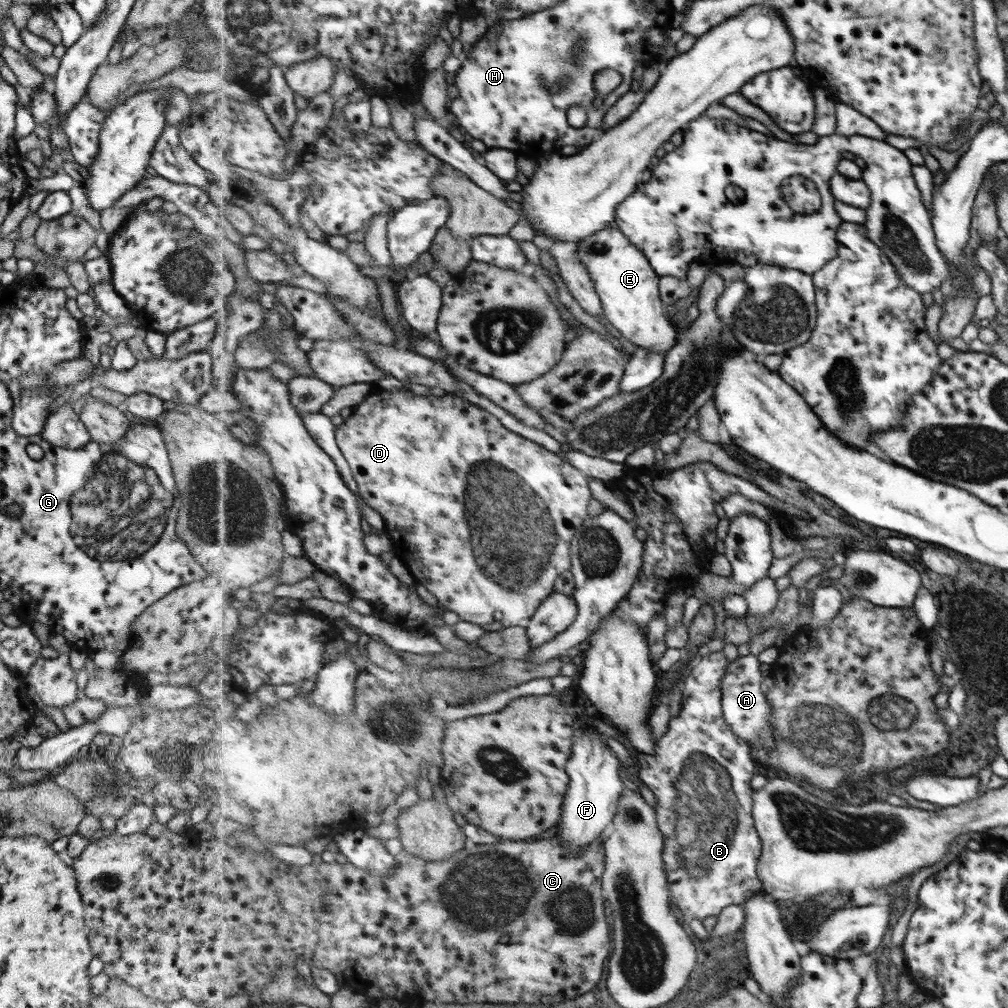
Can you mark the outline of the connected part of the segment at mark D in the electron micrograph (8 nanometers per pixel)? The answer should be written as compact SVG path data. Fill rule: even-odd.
M374 386L357 406L351 408L349 417L335 426L335 440L349 461L353 477L359 484L360 496L385 519L385 532L390 535L396 556L408 565L416 580L436 597L439 608L453 611L460 620L478 624L486 631L529 626L541 603L555 592L557 578L571 568L571 542L588 517L589 502L594 498L585 474L541 444L507 430L491 412L451 393L443 397L425 396Z

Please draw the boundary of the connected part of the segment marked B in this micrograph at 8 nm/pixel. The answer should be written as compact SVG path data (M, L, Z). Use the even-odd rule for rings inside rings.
M722 651L705 652L703 656L694 664L693 670L686 676L683 687L683 712L675 720L670 720L668 731L657 742L657 756L632 751L633 761L637 761L640 766L638 772L640 780L655 794L657 824L660 825L664 836L664 861L666 862L669 876L668 887L672 892L672 903L683 913L685 921L697 918L703 920L707 916L718 917L724 908L729 905L743 904L750 896L756 895L764 890L764 883L760 879L758 864L763 851L763 840L756 829L756 820L753 817L754 790L751 786L753 776L755 776L755 761L753 762L754 750L745 740L741 740L724 716L724 678L728 671L730 660Z

